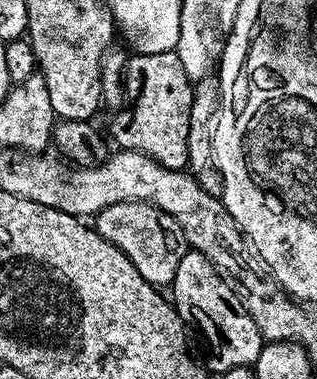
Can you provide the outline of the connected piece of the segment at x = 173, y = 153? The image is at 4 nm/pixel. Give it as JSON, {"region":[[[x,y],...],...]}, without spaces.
{"region":[[[175,50],[148,55],[132,54],[126,60],[126,74],[123,80],[121,106],[111,119],[110,138],[119,142],[122,150],[140,151],[167,167],[169,170],[181,171],[187,167],[187,150],[189,149],[189,117],[193,105],[193,81],[181,65],[181,57]]]}

